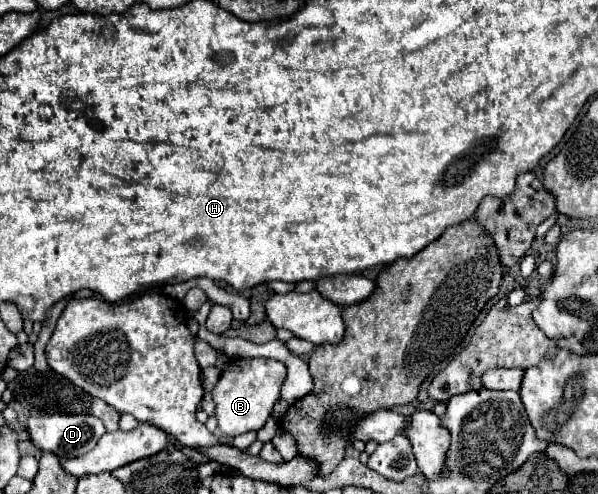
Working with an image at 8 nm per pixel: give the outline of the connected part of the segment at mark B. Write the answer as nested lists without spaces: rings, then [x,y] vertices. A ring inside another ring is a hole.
[[[231,358],[213,388],[215,418],[219,422],[219,432],[233,438],[249,430],[259,430],[271,416],[271,410],[279,398],[281,386],[285,382],[287,368],[279,360],[269,358]]]

